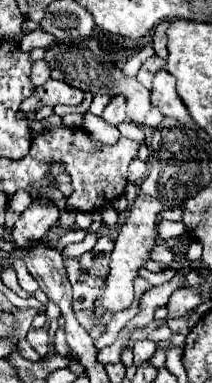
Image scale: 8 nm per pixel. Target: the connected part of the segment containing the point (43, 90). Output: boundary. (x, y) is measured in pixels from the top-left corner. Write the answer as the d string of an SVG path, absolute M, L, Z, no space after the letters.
M47 80L43 86L35 88L29 98L25 98L25 102L21 104L21 114L27 118L29 112L39 110L41 106L51 106L51 108L55 108L57 104L79 106L83 98L85 96L81 90L71 88L69 84L59 82L59 80Z

